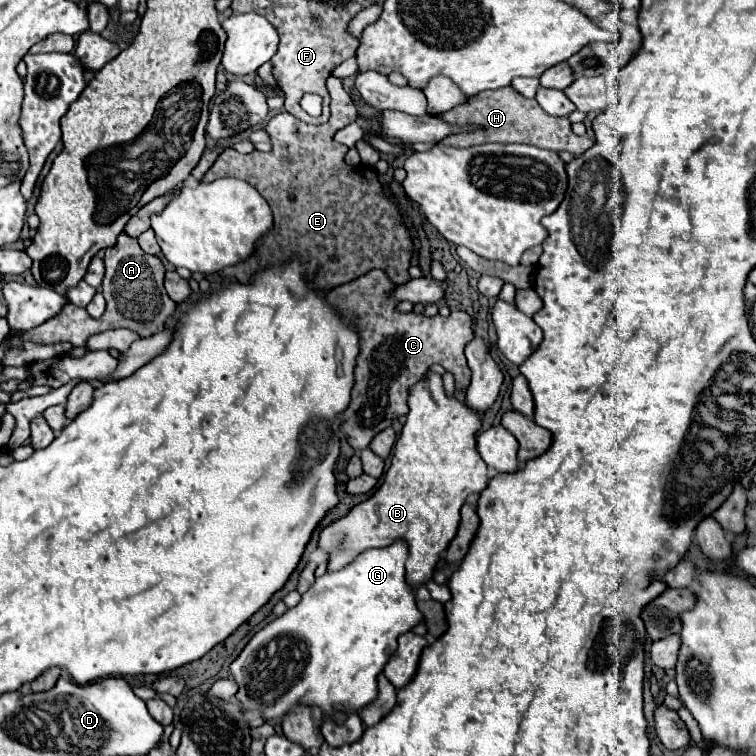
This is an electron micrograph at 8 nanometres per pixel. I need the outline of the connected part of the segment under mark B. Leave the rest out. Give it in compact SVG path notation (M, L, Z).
M479 338L471 340L471 344L465 348L465 356L467 356L469 368L473 372L471 386L467 388L467 396L465 396L465 404L471 410L463 402L459 402L457 398L445 396L443 382L441 382L439 374L429 372L429 374L425 374L421 384L415 384L415 388L411 388L407 422L401 430L399 440L393 446L391 466L385 474L383 484L377 488L377 492L371 498L353 506L345 516L341 516L339 520L335 520L327 528L323 528L319 534L318 547L329 553L327 570L341 570L347 564L351 564L365 550L385 548L385 546L391 546L395 540L405 540L409 544L409 560L407 560L407 574L405 574L407 584L411 588L417 588L417 586L429 582L433 568L441 558L441 552L447 550L449 542L453 540L453 536L457 532L459 510L465 504L465 498L469 494L483 492L487 488L487 482L489 482L487 464L481 460L481 456L475 448L475 432L481 426L479 414L485 414L489 410L489 406L493 406L493 402L499 394L503 374L497 368L497 364L493 362L491 354L487 352L485 342Z

